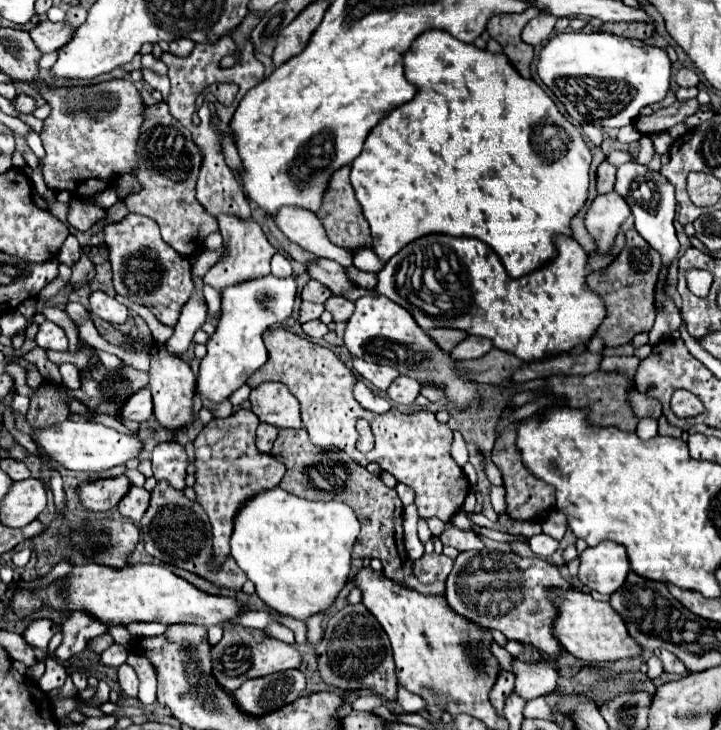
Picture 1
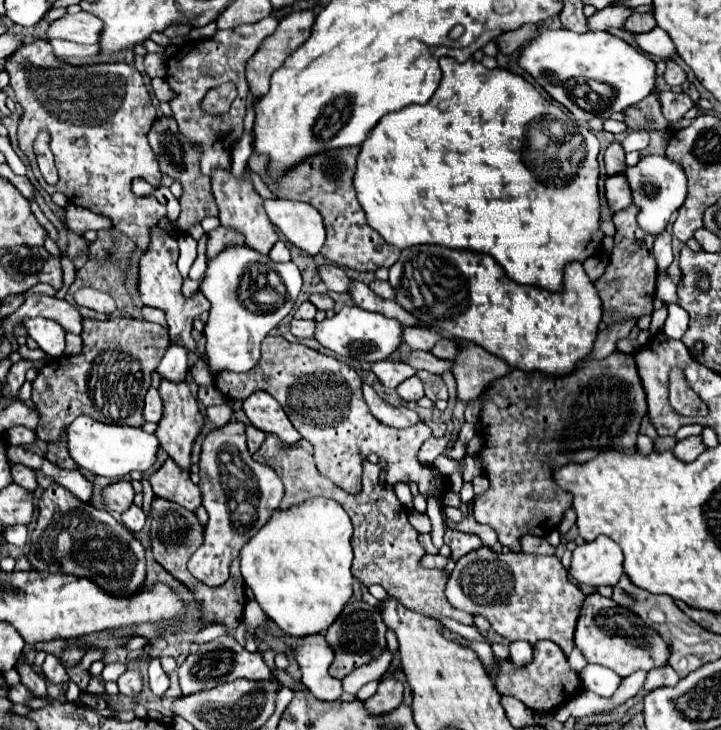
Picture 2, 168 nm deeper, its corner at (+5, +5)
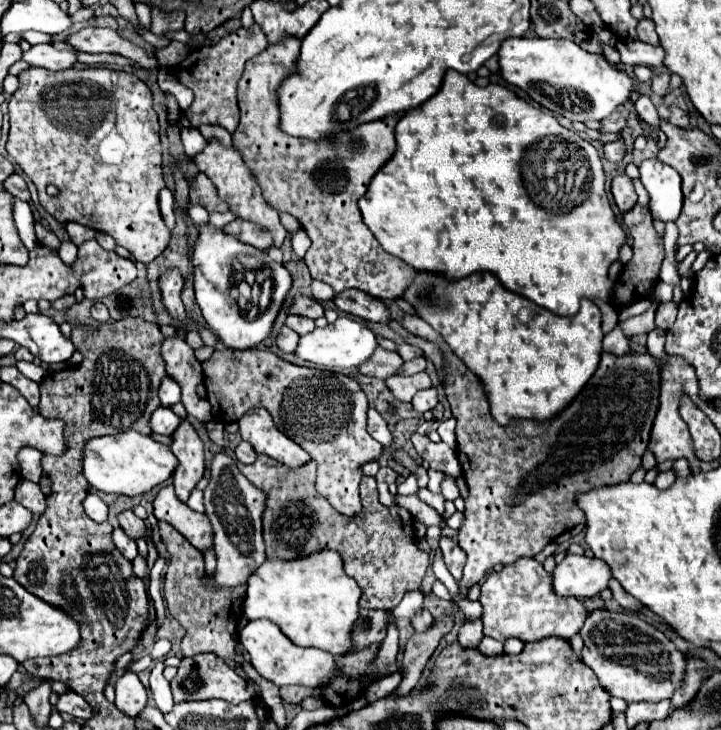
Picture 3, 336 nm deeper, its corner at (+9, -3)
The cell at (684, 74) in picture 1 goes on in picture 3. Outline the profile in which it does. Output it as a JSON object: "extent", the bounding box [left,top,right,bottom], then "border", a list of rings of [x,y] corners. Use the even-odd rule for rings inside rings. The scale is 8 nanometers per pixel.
{"extent":[652,71,670,95],"border":[[[658,71],[658,73],[652,77],[652,91],[654,91],[656,95],[666,95],[668,85],[670,85],[670,75],[668,75],[666,71]]]}

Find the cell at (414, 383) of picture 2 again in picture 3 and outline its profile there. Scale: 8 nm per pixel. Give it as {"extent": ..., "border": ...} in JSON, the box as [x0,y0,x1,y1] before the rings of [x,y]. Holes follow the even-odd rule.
{"extent":[412,387,438,413],"border":[[[434,387],[420,391],[420,393],[412,399],[412,407],[414,407],[414,411],[418,411],[418,413],[432,411],[436,405],[438,405],[438,395],[436,395],[436,389],[434,389]]]}

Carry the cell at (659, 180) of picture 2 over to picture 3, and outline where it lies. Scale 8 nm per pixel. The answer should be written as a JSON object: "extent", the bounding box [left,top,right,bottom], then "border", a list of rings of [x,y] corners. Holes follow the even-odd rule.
{"extent":[640,159,682,221],"border":[[[646,159],[640,165],[640,179],[650,193],[652,217],[676,221],[682,209],[682,179],[678,171],[658,159]]]}

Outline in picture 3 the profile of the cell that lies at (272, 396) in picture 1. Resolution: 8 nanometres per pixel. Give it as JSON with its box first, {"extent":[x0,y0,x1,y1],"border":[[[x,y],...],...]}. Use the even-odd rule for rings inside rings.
{"extent":[238,409,312,469],"border":[[[250,409],[238,421],[238,425],[242,439],[248,441],[260,455],[268,455],[274,461],[292,469],[312,461],[312,457],[300,445],[296,445],[292,439],[288,439],[276,429],[266,409]]]}

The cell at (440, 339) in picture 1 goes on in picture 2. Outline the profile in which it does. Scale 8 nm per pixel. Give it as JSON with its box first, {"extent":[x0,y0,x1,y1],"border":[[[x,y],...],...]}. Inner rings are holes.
{"extent":[404,325,442,351],"border":[[[412,325],[412,327],[404,327],[404,341],[412,347],[412,349],[420,349],[420,351],[430,351],[438,341],[442,339],[442,333],[426,327],[426,325]]]}

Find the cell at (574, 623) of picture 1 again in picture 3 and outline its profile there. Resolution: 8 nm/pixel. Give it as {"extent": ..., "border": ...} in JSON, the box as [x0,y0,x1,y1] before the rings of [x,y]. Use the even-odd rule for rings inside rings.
{"extent":[580,611,686,703],"border":[[[592,611],[580,635],[584,637],[582,661],[596,673],[600,685],[610,695],[620,697],[626,703],[658,703],[670,699],[684,681],[686,657],[662,631],[638,615]]]}

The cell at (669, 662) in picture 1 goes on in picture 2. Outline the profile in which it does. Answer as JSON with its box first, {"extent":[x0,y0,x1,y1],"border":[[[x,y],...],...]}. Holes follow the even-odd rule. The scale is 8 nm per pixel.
{"extent":[644,663,680,691],"border":[[[666,663],[666,665],[658,667],[658,669],[652,669],[652,673],[648,673],[646,683],[644,683],[644,689],[646,689],[646,691],[652,691],[652,689],[656,689],[656,687],[676,685],[678,679],[680,679],[678,673],[676,673],[676,671]]]}

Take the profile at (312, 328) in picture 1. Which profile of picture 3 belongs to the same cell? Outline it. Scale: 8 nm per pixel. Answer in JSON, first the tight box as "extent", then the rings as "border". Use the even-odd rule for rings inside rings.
{"extent":[276,325,300,353],"border":[[[286,325],[280,329],[278,337],[276,337],[276,347],[282,349],[284,353],[292,353],[296,347],[296,341],[300,339],[298,333],[292,333],[292,329],[288,329]]]}

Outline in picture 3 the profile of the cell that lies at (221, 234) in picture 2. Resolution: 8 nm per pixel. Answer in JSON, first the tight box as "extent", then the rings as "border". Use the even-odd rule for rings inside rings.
{"extent":[224,219,274,249],"border":[[[236,219],[230,225],[226,225],[224,229],[228,229],[228,233],[232,233],[240,241],[244,241],[256,249],[268,249],[268,247],[272,247],[272,241],[274,241],[272,233],[266,233],[258,223],[252,223],[246,219]]]}

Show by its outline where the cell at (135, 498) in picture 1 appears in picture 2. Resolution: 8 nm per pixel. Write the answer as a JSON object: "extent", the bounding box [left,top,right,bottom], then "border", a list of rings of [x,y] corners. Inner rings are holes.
{"extent":[122,503,146,531],"border":[[[132,503],[132,505],[122,513],[122,521],[124,521],[124,527],[126,527],[126,529],[130,529],[130,531],[140,531],[140,529],[144,527],[144,523],[146,523],[146,515],[144,515],[142,507],[138,507],[138,505]]]}

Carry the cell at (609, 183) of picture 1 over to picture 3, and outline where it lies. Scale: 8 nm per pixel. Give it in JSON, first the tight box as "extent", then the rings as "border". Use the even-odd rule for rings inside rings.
{"extent":[604,135,626,163],"border":[[[620,135],[614,143],[606,143],[606,145],[604,145],[604,157],[606,157],[608,161],[612,161],[612,163],[622,161],[624,153],[626,153],[626,145],[624,145],[622,135]]]}

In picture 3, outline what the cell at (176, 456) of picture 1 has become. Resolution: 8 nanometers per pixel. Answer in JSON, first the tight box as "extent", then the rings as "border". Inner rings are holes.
{"extent":[154,485,214,551],"border":[[[172,485],[160,489],[158,497],[154,499],[154,515],[158,521],[170,523],[178,533],[182,533],[198,551],[208,551],[214,545],[214,533],[208,517],[204,513],[192,511],[186,503],[182,503],[176,495]]]}

